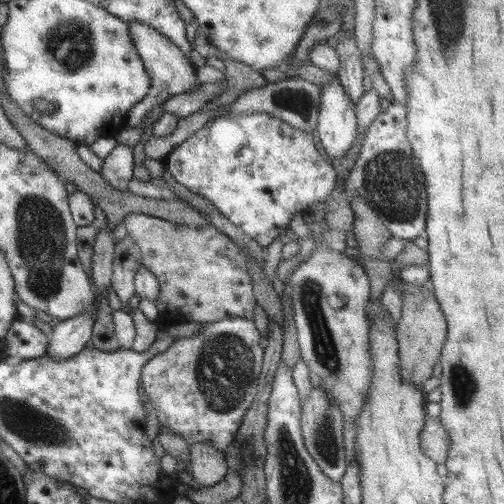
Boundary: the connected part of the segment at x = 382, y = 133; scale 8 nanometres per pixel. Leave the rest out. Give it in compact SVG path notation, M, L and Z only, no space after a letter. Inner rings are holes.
M398 102L385 104L365 130L356 162L344 179L343 193L350 204L353 196L361 196L396 239L412 240L425 235L429 208L425 174L407 137L406 107Z

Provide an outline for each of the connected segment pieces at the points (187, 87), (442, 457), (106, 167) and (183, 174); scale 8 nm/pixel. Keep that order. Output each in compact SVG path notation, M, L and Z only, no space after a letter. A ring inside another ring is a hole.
M128 23L130 27L130 38L144 63L146 72L151 78L151 87L147 95L139 102L136 103L127 117L128 127L138 127L146 119L146 115L152 112L155 104L163 103L167 98L177 94L184 94L185 92L192 92L196 88L201 87L201 82L197 79L197 67L191 57L187 56L173 44L163 34L160 34L152 27L148 27L143 23Z
M427 415L419 441L428 458L436 462L437 465L446 463L451 440L449 440L449 434L440 422L439 417Z
M117 144L116 148L113 148L106 158L103 158L102 169L99 171L101 177L112 188L122 192L129 190L129 182L135 177L132 151L133 148L125 144Z
M228 113L208 122L172 150L164 168L184 188L213 202L259 245L269 245L296 212L306 213L310 206L326 203L337 187L339 176L332 162L318 152L313 137L313 133L294 129L266 113Z

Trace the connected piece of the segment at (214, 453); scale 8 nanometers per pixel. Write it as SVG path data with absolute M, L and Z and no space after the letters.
M196 441L190 449L192 478L196 480L198 489L212 488L220 480L224 480L229 469L221 450L210 441Z

